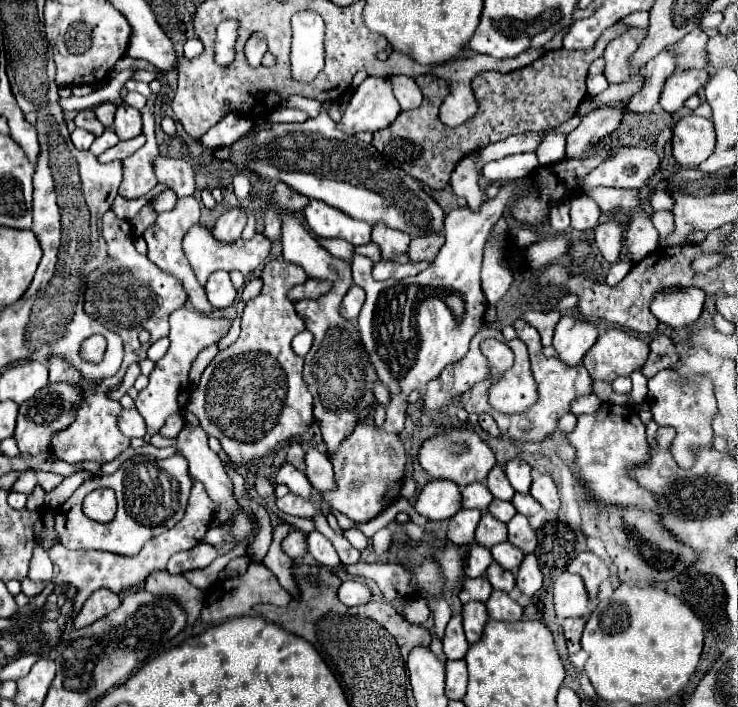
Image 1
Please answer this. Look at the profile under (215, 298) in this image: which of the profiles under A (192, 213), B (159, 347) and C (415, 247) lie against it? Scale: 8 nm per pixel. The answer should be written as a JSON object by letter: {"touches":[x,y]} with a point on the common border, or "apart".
{"A":{"touches":[208,299]},"B":"apart","C":"apart"}

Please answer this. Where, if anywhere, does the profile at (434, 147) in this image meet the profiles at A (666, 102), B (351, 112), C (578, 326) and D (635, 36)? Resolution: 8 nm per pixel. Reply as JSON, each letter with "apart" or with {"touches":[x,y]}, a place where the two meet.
{"A":"apart","B":{"touches":[389,124]},"C":"apart","D":{"touches":[613,39]}}

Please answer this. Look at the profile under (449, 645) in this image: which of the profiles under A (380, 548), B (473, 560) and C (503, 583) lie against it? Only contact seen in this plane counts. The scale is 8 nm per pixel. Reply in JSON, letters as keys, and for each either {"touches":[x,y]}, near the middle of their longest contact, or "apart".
{"A":"apart","B":"apart","C":"apart"}

